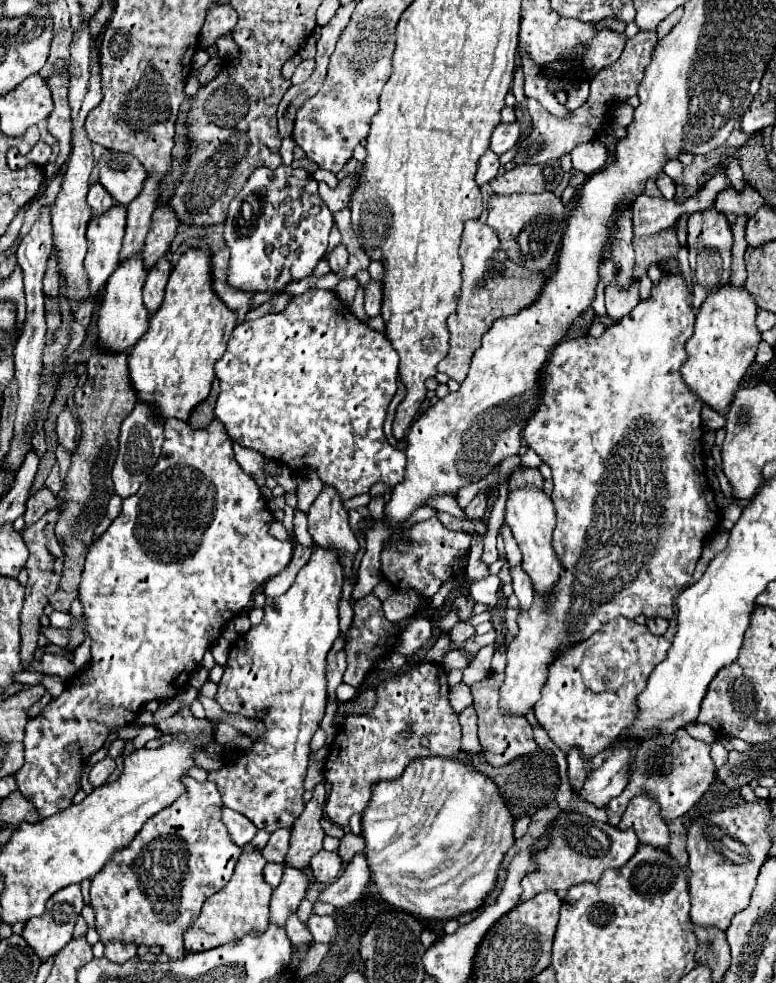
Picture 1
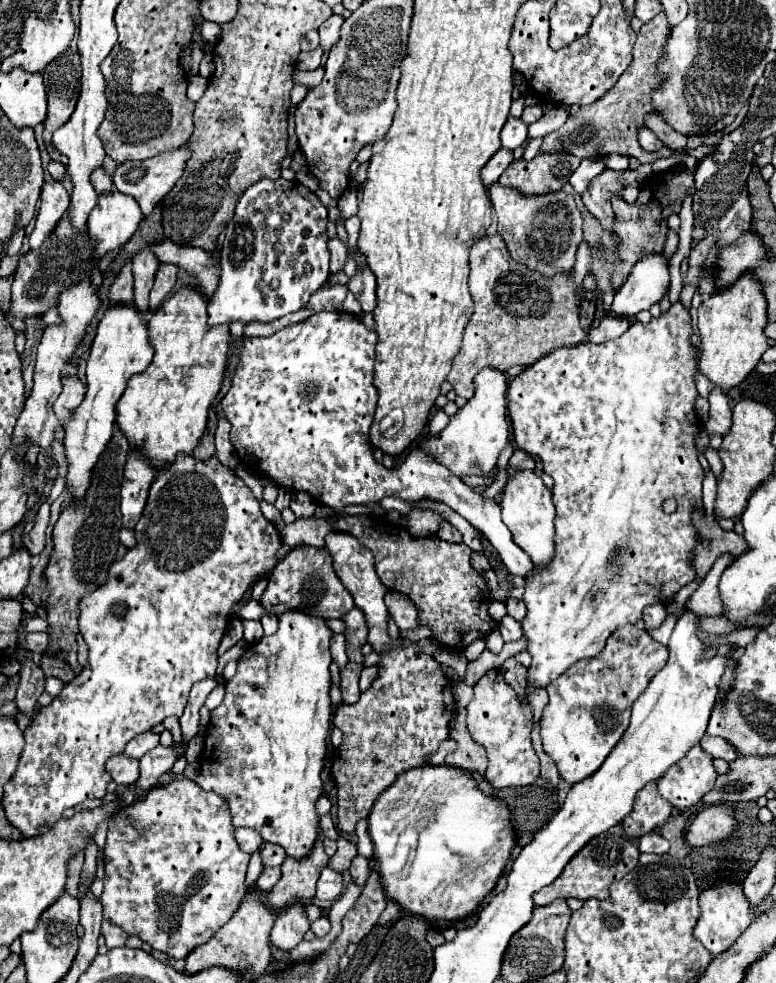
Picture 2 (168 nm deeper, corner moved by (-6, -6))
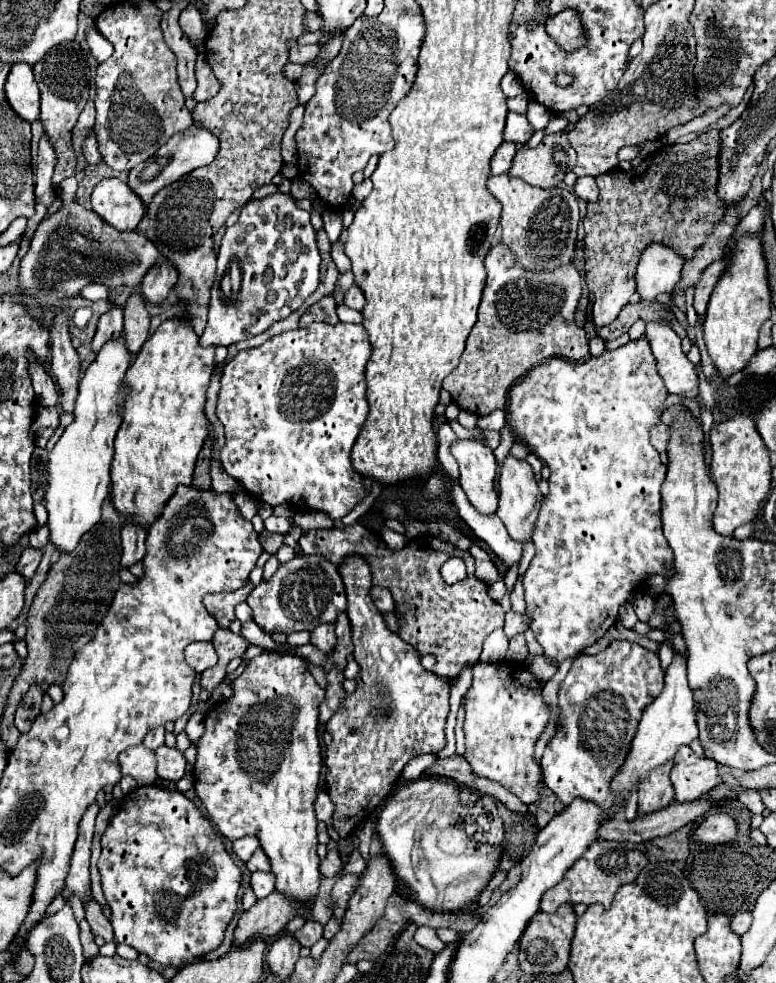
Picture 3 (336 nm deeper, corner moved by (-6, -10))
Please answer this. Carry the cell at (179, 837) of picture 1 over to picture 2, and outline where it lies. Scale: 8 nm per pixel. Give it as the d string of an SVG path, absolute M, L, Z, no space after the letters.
M180 777L164 787L152 789L134 809L130 809L130 813L138 817L138 825L114 821L114 825L108 827L104 851L106 877L100 897L104 919L118 925L128 935L136 935L144 943L150 943L152 949L164 951L174 959L184 959L190 949L206 943L238 907L246 891L244 879L250 855L238 847L224 797L200 789L190 779Z

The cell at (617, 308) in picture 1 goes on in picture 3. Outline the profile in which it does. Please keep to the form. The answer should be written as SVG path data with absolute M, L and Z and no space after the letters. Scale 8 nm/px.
M650 245L638 263L636 281L644 301L654 301L658 293L672 293L680 281L684 259L666 245Z

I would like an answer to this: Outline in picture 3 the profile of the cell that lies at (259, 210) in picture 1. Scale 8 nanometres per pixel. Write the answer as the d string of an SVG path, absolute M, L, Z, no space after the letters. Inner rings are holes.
M272 193L264 199L248 201L242 207L238 221L224 233L218 251L216 281L208 305L208 323L200 337L200 345L230 347L266 331L272 323L286 319L314 293L320 281L320 261L310 215L296 207L292 195ZM232 261L240 263L242 287L236 295L224 299L220 281L228 273Z

